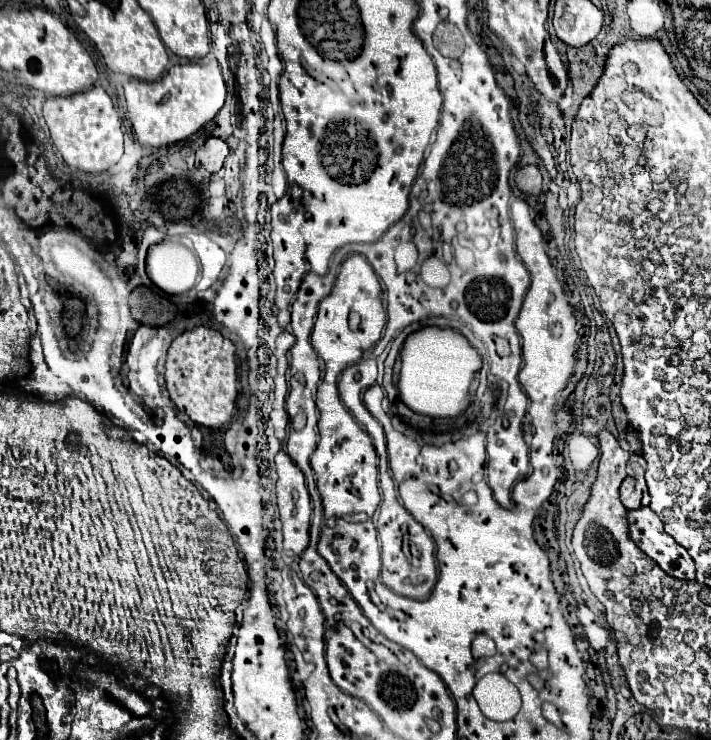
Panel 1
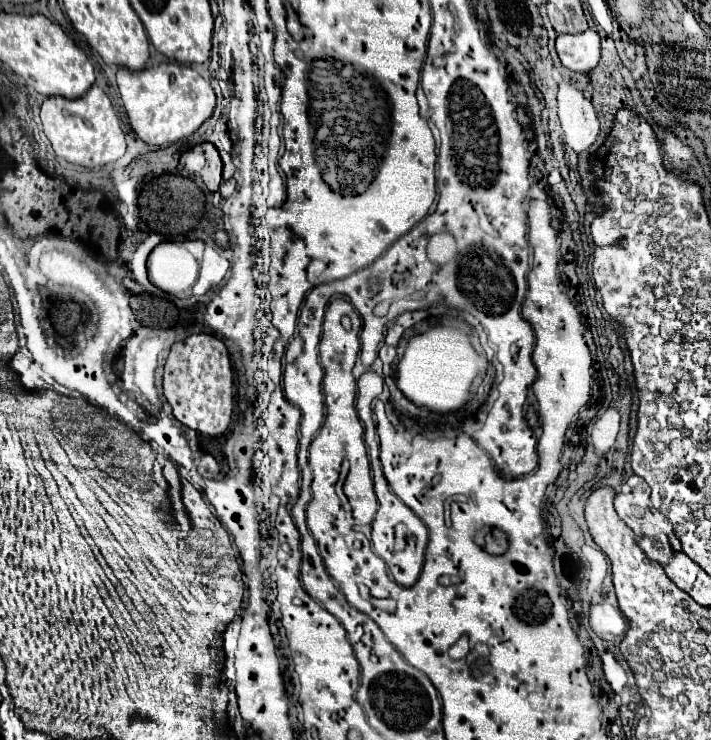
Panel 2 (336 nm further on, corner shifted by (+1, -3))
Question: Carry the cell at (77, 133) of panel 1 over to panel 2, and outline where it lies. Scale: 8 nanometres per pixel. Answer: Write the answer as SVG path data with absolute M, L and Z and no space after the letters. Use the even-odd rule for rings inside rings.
M91 86L91 90L75 100L53 96L47 98L41 106L41 122L43 132L49 138L55 154L71 164L85 168L99 168L109 162L119 160L125 154L125 134L121 130L121 122L107 98L107 94L99 86Z

